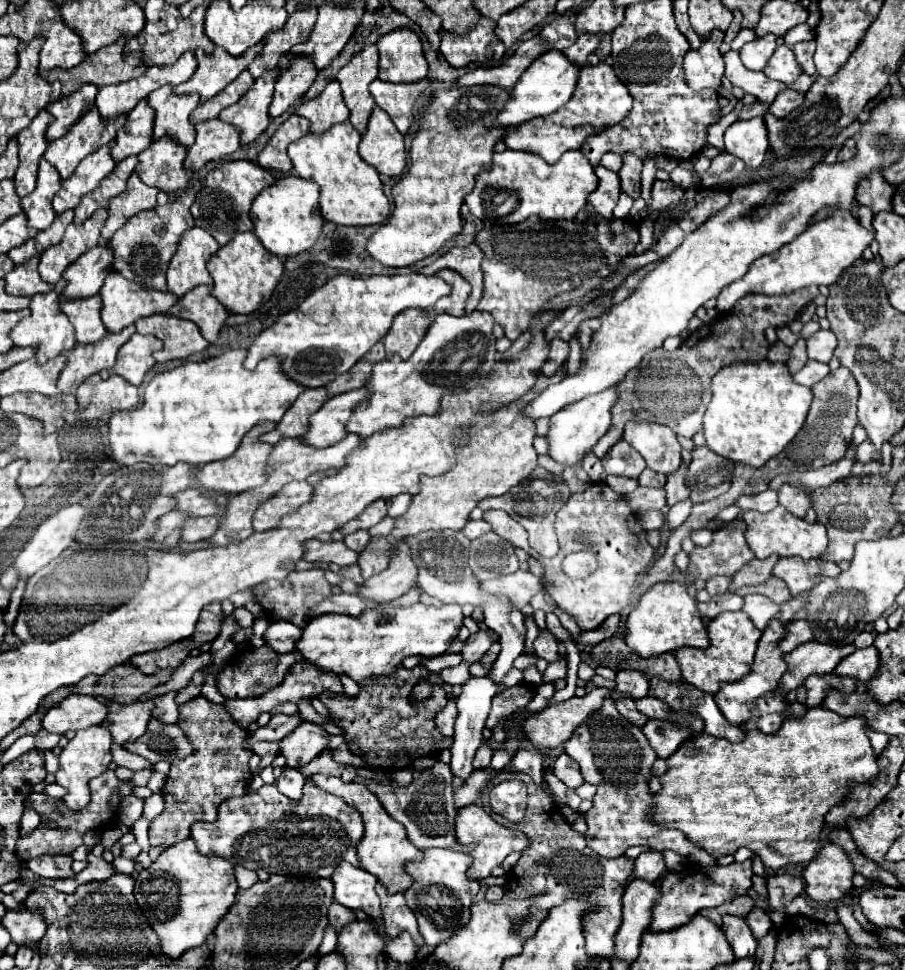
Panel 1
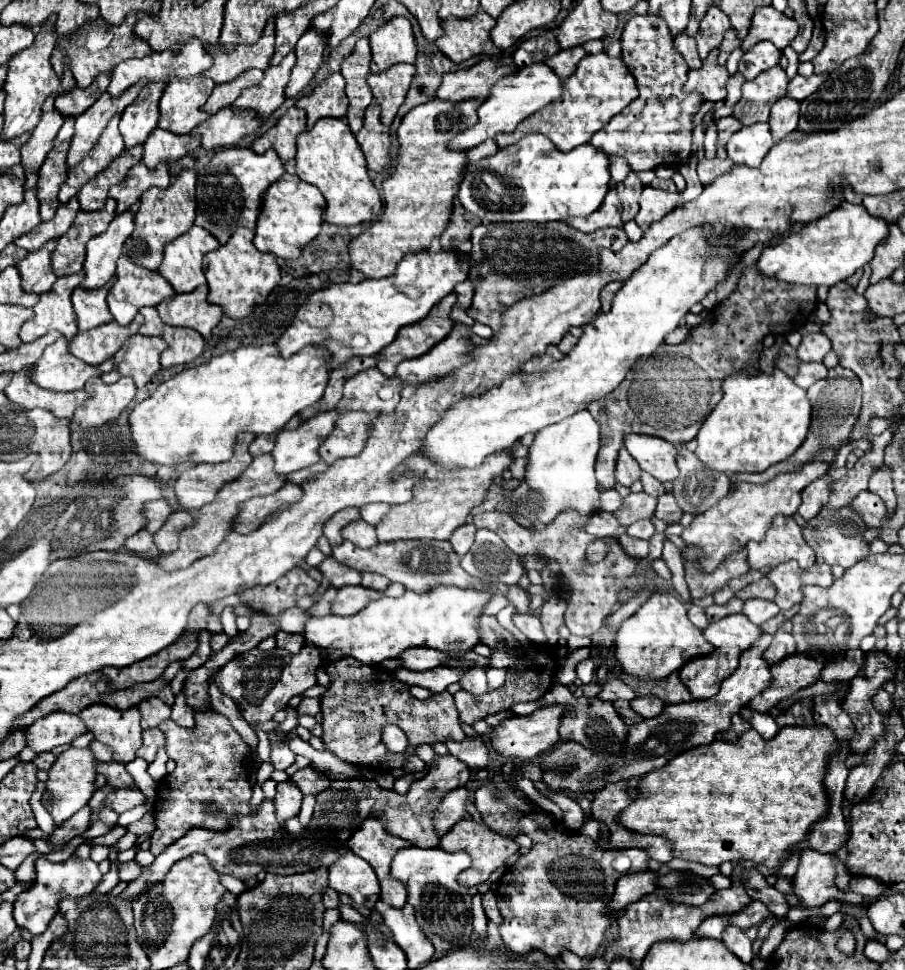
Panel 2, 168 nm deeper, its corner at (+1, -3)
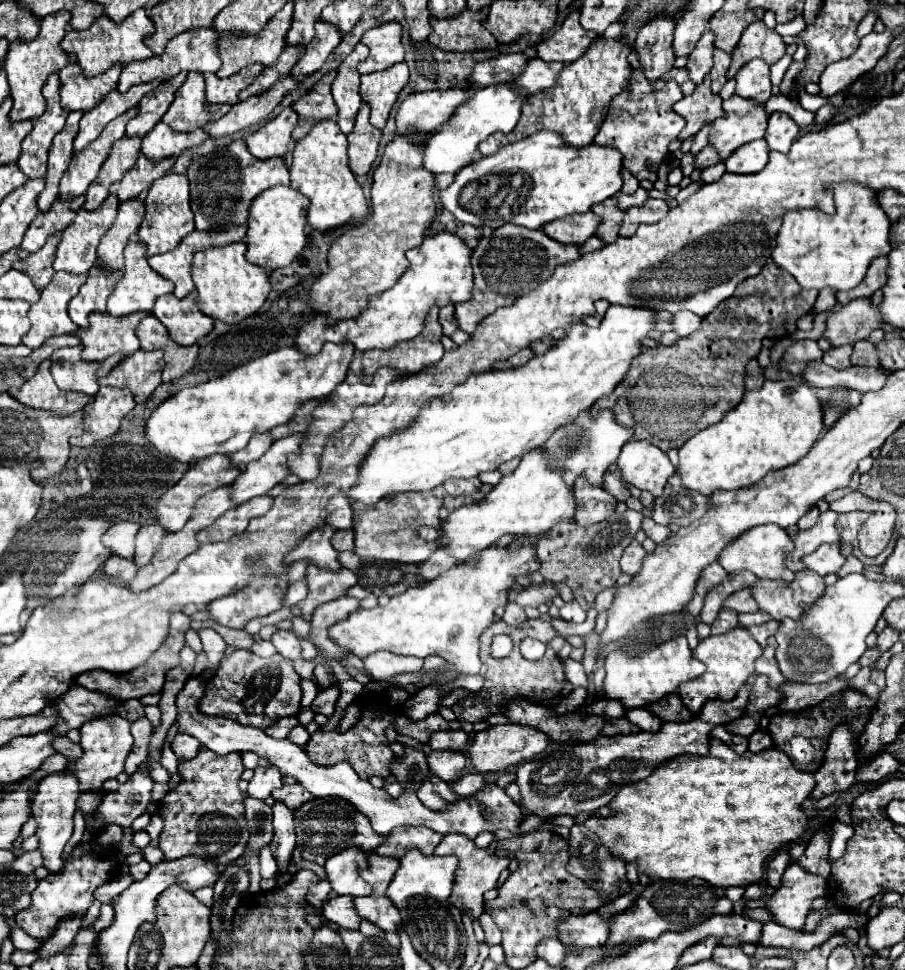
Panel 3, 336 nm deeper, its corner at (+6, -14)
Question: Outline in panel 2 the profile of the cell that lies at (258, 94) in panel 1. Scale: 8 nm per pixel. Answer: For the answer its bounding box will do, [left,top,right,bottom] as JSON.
[233,51,295,123]

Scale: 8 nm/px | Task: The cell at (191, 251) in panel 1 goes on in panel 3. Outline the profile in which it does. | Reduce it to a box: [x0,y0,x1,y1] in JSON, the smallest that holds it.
[148,228,246,298]

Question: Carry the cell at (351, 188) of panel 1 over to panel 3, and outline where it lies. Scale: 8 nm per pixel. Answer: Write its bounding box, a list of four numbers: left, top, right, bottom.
[290,120,368,230]

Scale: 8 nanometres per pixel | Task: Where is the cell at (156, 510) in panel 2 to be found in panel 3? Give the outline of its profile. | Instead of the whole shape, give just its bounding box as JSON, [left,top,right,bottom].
[102,520,140,558]

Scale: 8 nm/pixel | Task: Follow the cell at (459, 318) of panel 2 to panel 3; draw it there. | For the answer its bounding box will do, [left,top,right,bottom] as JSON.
[438,304,458,336]

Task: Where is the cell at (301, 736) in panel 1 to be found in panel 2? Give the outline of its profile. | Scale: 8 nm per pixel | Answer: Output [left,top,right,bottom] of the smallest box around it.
[271,743,295,769]

